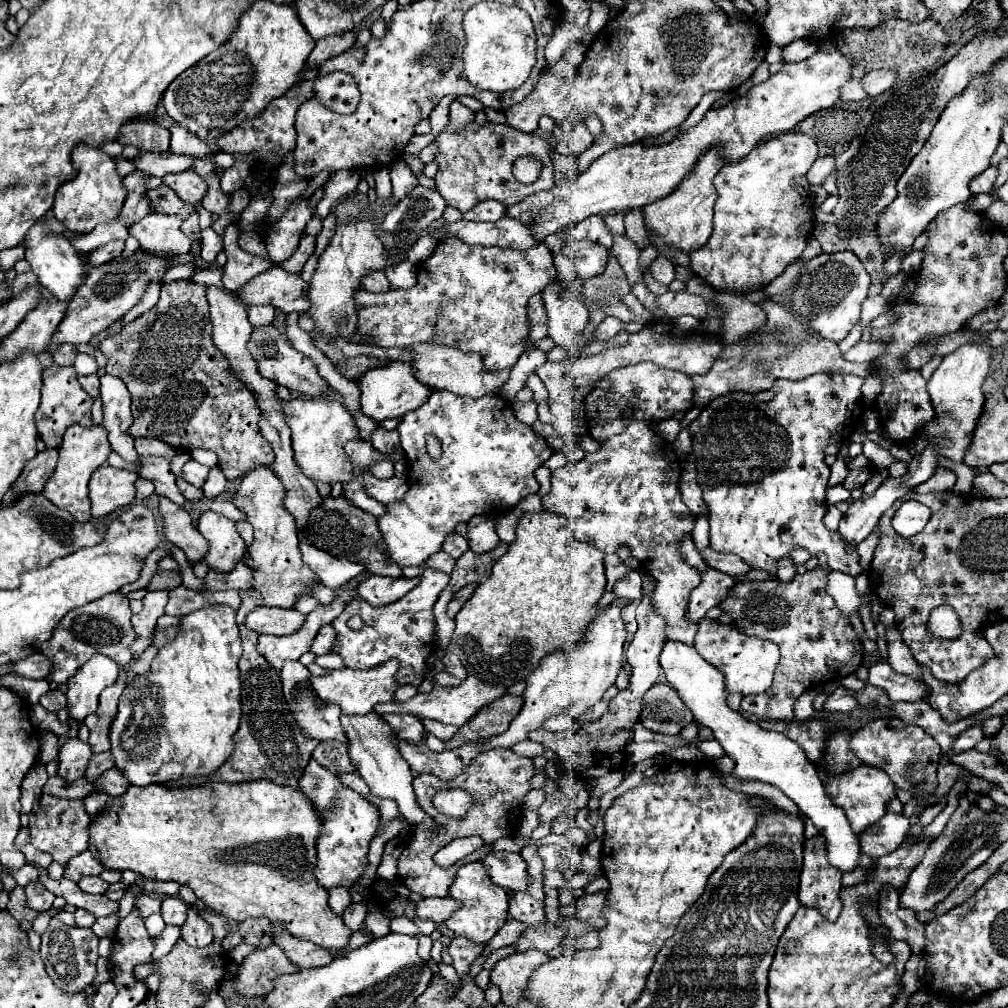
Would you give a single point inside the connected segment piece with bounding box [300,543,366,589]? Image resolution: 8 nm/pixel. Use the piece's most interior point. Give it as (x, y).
(335, 573)

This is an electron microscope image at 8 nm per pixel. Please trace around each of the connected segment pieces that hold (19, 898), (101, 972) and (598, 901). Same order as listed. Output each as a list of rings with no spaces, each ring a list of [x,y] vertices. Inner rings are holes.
[[[16,887],[14,891],[8,893],[10,895],[10,901],[8,901],[8,911],[18,919],[18,921],[34,921],[36,919],[36,911],[28,909],[26,907],[26,895],[24,895],[24,889],[22,887]]]
[[[100,957],[100,959],[98,959],[98,973],[96,973],[92,985],[94,985],[94,987],[100,987],[104,981],[110,981],[110,979],[112,979],[112,973],[110,973],[110,961]]]
[[[596,893],[596,895],[582,895],[578,901],[576,901],[576,913],[574,917],[578,921],[584,921],[596,929],[602,929],[604,927],[604,919],[600,919],[600,911],[604,907],[604,901],[606,901],[606,895],[604,893]]]

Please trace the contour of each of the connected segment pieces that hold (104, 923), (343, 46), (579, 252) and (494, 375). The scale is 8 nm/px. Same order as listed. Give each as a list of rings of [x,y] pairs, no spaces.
[[[112,915],[112,917],[100,917],[94,925],[92,925],[92,931],[98,935],[98,937],[106,937],[106,935],[114,935],[118,927],[118,917]]]
[[[348,31],[348,33],[342,33],[342,35],[324,37],[324,39],[316,41],[316,47],[314,47],[314,51],[310,53],[306,67],[308,67],[308,65],[320,67],[322,61],[326,61],[326,59],[330,59],[330,57],[334,57],[334,55],[338,55],[338,53],[348,51],[348,49],[354,45],[354,41],[356,41],[356,33],[354,33],[354,31]]]
[[[571,239],[565,243],[562,253],[567,257],[572,257],[580,279],[590,279],[590,277],[600,275],[610,257],[610,251],[606,247],[600,247],[592,241]]]
[[[412,345],[412,351],[416,351],[416,359],[412,361],[412,367],[416,369],[416,375],[420,381],[424,381],[430,389],[446,389],[456,395],[468,395],[468,397],[484,397],[486,393],[492,393],[500,389],[510,375],[510,369],[502,371],[488,371],[484,367],[484,361],[478,353],[462,353],[460,349],[448,349],[440,345]]]

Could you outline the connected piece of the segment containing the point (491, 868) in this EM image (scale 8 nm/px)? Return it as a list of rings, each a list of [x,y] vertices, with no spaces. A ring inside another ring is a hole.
[[[488,853],[486,857],[482,857],[482,863],[492,883],[510,891],[524,891],[528,887],[528,865],[518,853]]]

